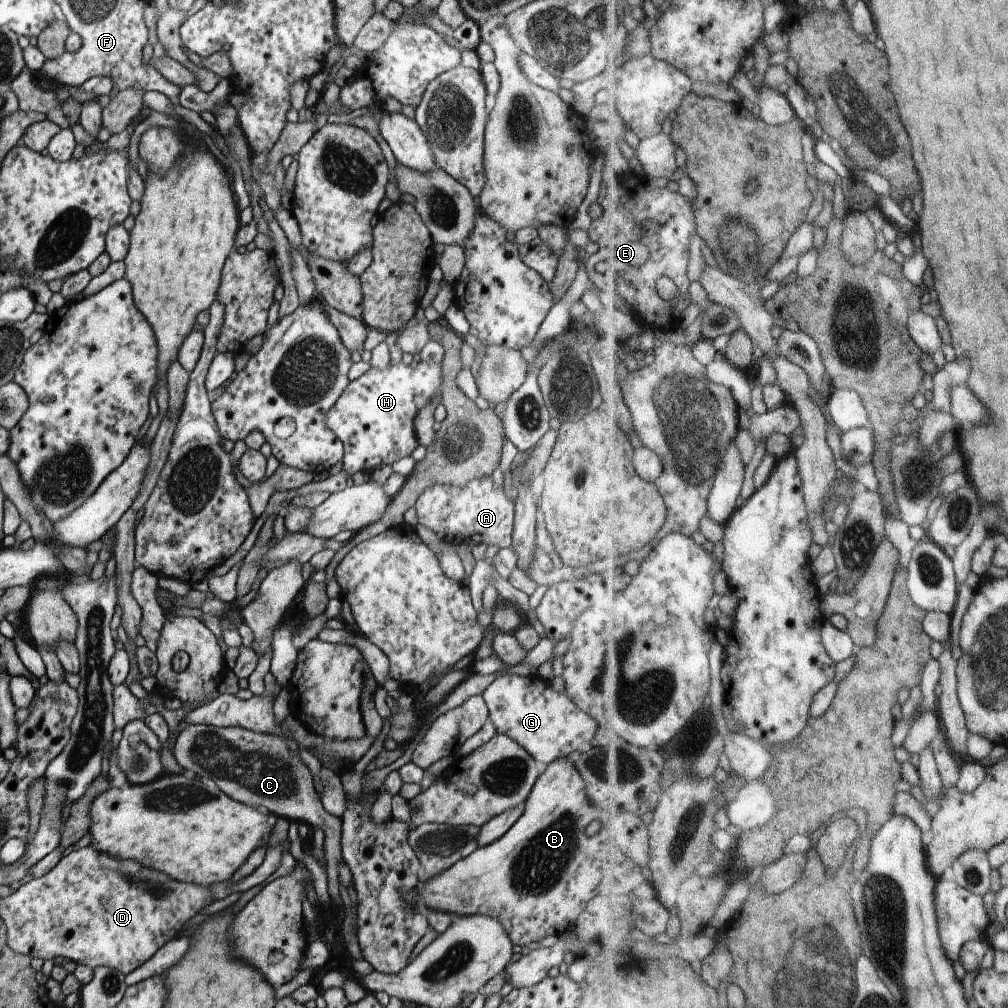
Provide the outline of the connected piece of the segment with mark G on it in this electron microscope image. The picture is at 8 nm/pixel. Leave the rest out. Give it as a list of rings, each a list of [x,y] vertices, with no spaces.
[[[506,673],[484,690],[482,698],[496,732],[520,744],[541,767],[554,759],[574,757],[590,745],[599,730],[596,720],[582,712],[568,696],[556,692],[551,683],[540,676]]]

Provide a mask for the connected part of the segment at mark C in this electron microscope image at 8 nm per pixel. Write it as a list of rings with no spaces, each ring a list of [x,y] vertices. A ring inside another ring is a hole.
[[[189,725],[184,728],[172,750],[177,763],[200,778],[210,778],[220,791],[232,800],[261,808],[274,818],[305,823],[320,827],[325,832],[324,854],[326,860],[328,892],[331,904],[343,907],[340,894],[339,867],[343,862],[341,848],[341,818],[324,810],[320,797],[314,789],[313,775],[302,762],[300,753],[292,752],[284,736],[262,734],[240,727],[216,727],[212,725]]]

